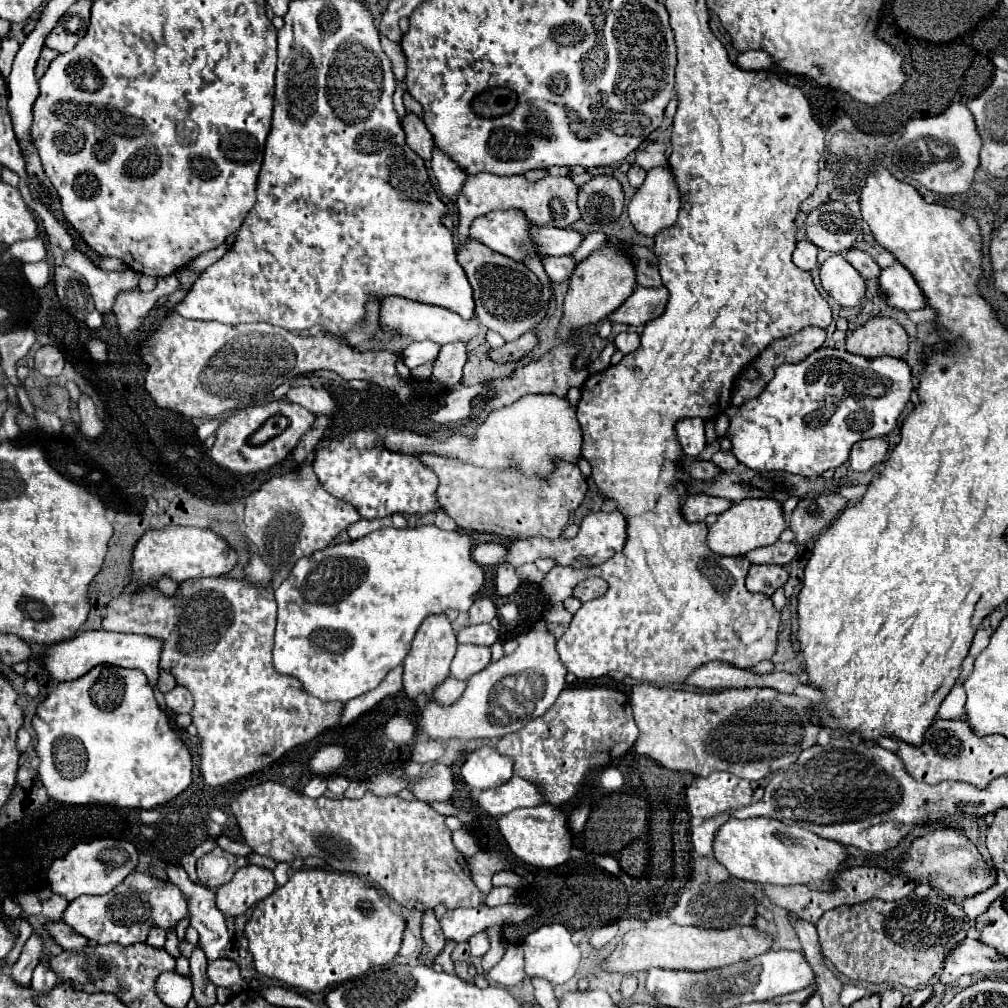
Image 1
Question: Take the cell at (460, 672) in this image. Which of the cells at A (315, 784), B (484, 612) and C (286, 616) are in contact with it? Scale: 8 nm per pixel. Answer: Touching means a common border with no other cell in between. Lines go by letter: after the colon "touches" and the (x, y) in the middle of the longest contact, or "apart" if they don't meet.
A: apart
B: apart
C: apart

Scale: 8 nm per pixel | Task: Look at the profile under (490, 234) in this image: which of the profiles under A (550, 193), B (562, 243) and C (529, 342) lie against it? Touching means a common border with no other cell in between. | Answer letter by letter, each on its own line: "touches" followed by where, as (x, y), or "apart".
A: touches (504, 209)
B: touches (533, 243)
C: apart

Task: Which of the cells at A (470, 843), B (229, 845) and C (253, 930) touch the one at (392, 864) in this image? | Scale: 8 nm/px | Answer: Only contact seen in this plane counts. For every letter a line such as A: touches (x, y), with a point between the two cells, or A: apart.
A: touches (457, 847)
B: touches (249, 846)
C: touches (344, 871)

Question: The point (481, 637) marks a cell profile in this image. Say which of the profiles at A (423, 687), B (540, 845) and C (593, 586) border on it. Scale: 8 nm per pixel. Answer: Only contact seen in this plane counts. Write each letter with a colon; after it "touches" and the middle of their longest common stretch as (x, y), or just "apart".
A: touches (456, 637)
B: apart
C: apart

